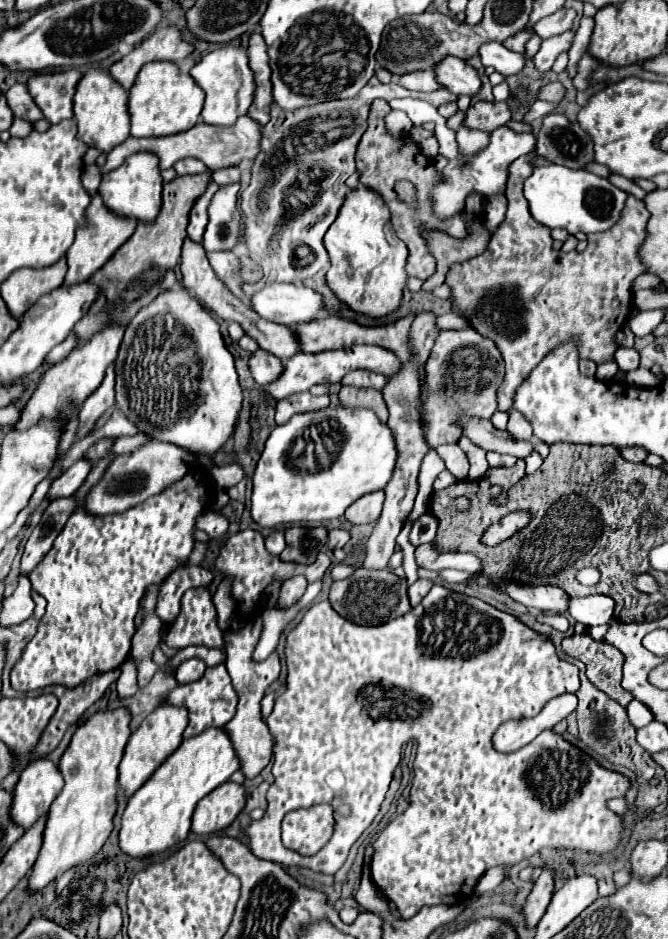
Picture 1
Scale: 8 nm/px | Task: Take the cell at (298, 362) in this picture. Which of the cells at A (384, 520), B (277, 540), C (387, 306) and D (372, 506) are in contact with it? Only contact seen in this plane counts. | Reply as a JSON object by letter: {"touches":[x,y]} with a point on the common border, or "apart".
{"A":{"touches":[397,372]},"B":"apart","C":"apart","D":"apart"}

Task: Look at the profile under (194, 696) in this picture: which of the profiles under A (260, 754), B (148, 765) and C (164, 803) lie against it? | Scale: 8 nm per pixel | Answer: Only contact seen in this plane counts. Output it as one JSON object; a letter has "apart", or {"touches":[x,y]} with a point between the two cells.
{"A":{"touches":[235,690]},"B":{"touches":[187,716]},"C":{"touches":[202,732]}}

